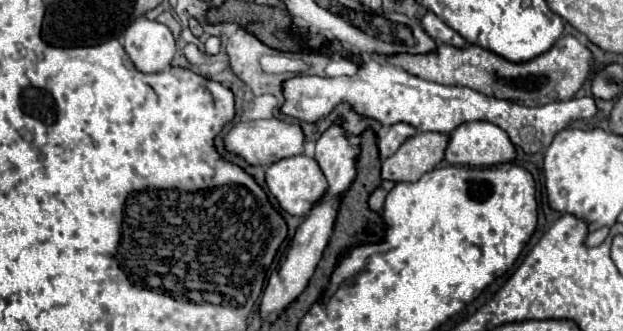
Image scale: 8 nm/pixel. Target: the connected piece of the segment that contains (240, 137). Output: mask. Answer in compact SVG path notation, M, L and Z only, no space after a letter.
M277 117L265 119L265 121L243 121L243 123L237 123L225 135L225 145L231 153L243 157L249 165L269 167L271 163L275 163L279 159L301 155L303 145L305 145L305 133L303 133L301 125L283 121L283 119L277 119Z

